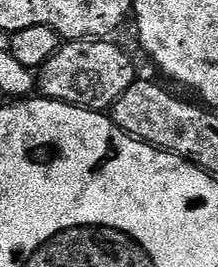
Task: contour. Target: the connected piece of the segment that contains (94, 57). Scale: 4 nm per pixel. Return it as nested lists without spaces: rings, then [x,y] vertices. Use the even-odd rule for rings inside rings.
[[[111,39],[63,41],[53,59],[37,70],[38,92],[49,101],[60,101],[82,109],[110,110],[137,80],[130,55],[113,42]]]

